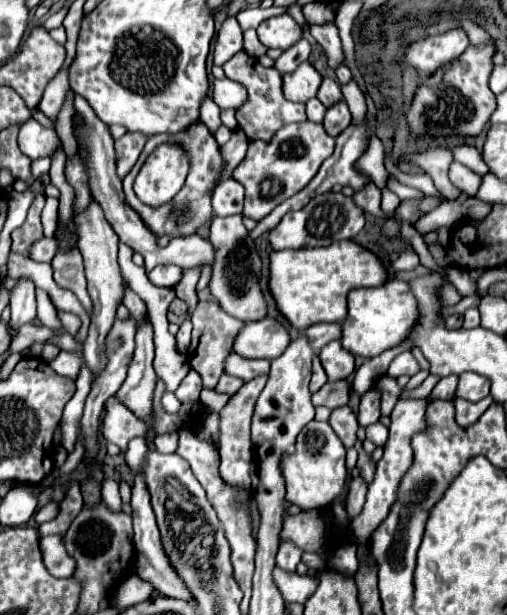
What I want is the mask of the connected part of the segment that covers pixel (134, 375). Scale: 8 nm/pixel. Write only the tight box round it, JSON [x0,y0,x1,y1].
[118,313,156,419]

